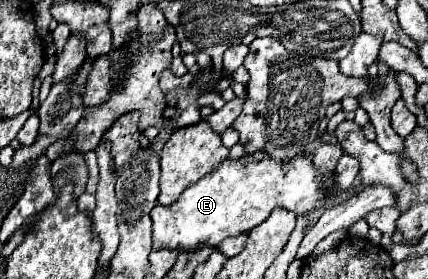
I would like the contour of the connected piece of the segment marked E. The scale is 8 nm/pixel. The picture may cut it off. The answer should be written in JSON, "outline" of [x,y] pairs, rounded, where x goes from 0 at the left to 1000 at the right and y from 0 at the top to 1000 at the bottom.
{"outline":[[[598,545],[593,559],[565,559],[561,573],[523,573],[495,616],[486,616],[472,645],[435,674],[435,688],[425,688],[425,703],[402,738],[364,731],[355,746],[350,760],[355,839],[360,839],[355,889],[407,889],[416,903],[444,903],[477,875],[505,889],[523,853],[584,832],[603,796],[617,796],[640,746],[664,746],[687,767],[710,767],[738,746],[738,731],[757,710],[757,688],[762,695],[780,688],[776,638],[780,624],[743,631],[743,616],[734,616],[729,559],[696,559],[668,588],[636,573],[631,559],[621,559],[621,545]]]}

